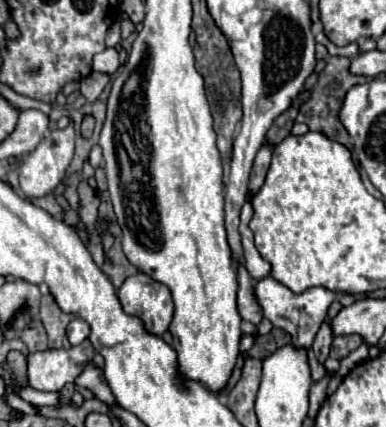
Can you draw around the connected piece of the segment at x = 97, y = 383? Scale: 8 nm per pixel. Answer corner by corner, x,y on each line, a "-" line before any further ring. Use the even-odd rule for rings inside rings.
90,363
90,365
84,369
84,373
76,379
76,385
82,385
82,387
90,389
100,401
104,401
104,403
108,403
108,405
114,405
114,403
116,403
114,395
110,393
110,387
108,387
106,381
104,381
102,369
94,367
92,363

